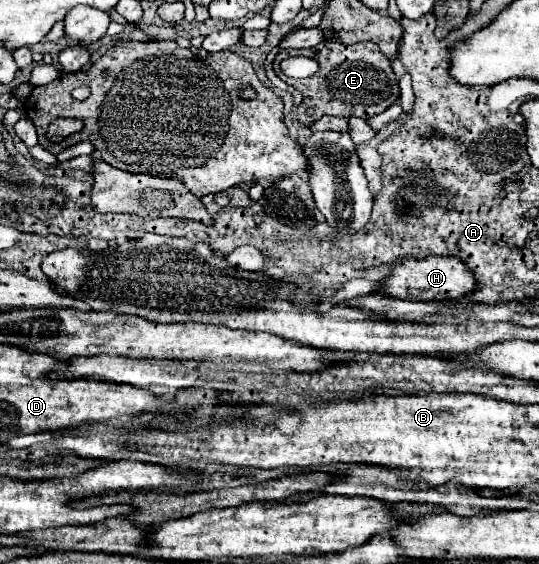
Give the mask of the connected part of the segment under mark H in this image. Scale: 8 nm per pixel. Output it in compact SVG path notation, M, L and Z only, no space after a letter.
M429 256L425 260L415 260L415 258L405 258L393 266L391 276L379 286L379 292L391 296L391 298L401 298L401 300L451 300L459 296L473 294L477 290L475 286L475 276L469 272L469 268L453 258L453 256Z

